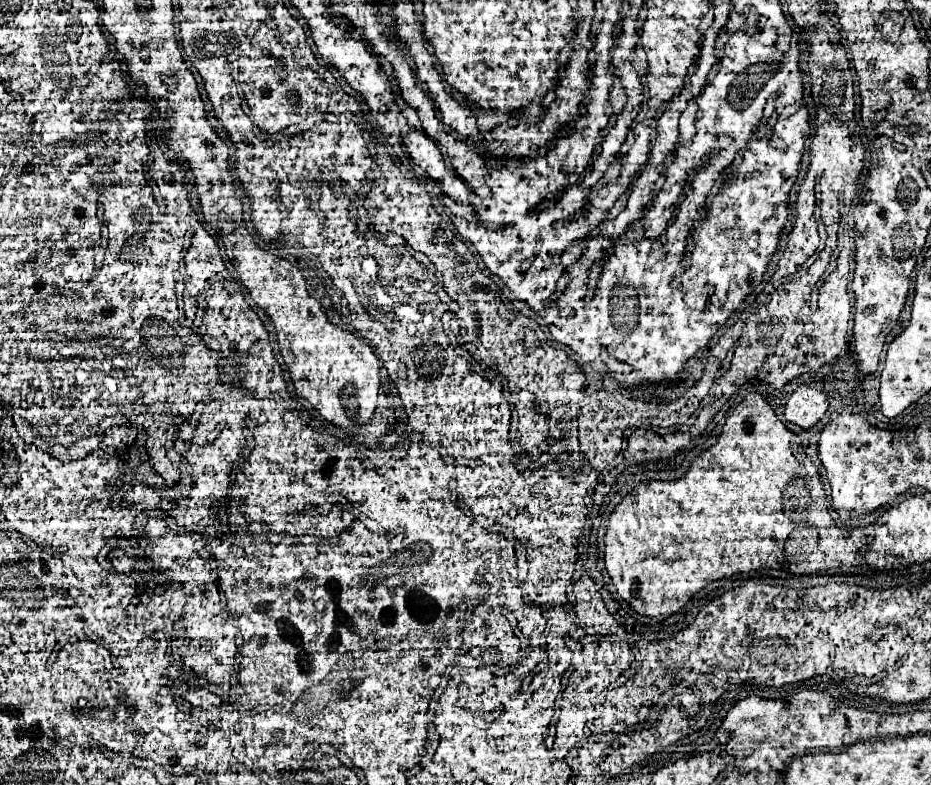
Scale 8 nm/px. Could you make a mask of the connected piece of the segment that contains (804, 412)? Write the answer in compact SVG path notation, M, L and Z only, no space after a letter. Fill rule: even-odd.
M803 384L799 390L795 390L791 394L787 408L785 408L785 420L801 426L803 430L809 430L825 416L827 408L829 408L827 396L819 390Z

